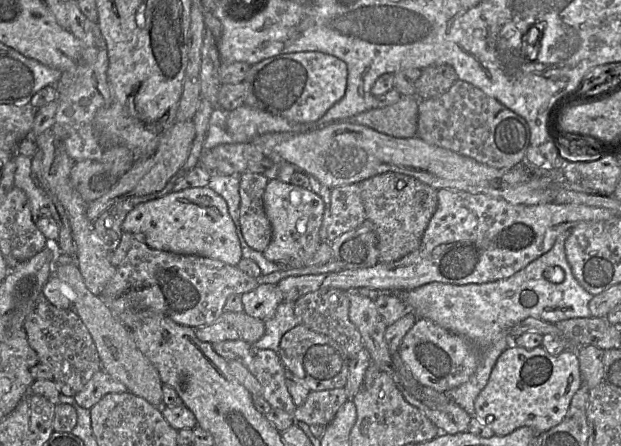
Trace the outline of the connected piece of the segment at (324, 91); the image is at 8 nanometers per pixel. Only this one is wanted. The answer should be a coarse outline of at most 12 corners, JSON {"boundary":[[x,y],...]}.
{"boundary":[[319,51],[252,66],[245,104],[318,121],[345,94],[347,65]]}

